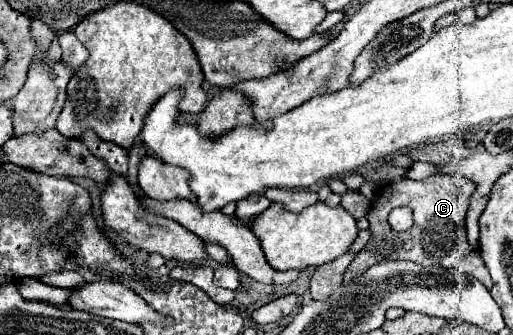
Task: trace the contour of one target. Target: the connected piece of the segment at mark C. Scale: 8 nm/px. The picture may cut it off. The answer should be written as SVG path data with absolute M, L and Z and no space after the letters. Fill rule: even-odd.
M432 175L422 181L402 179L398 183L384 185L376 203L368 211L370 241L348 265L344 283L350 283L352 279L364 275L366 269L382 261L404 259L418 265L454 269L466 257L466 253L470 253L470 245L466 241L466 213L472 193L474 183L458 175ZM394 207L410 207L414 213L414 225L404 233L396 233L388 225L388 211Z

